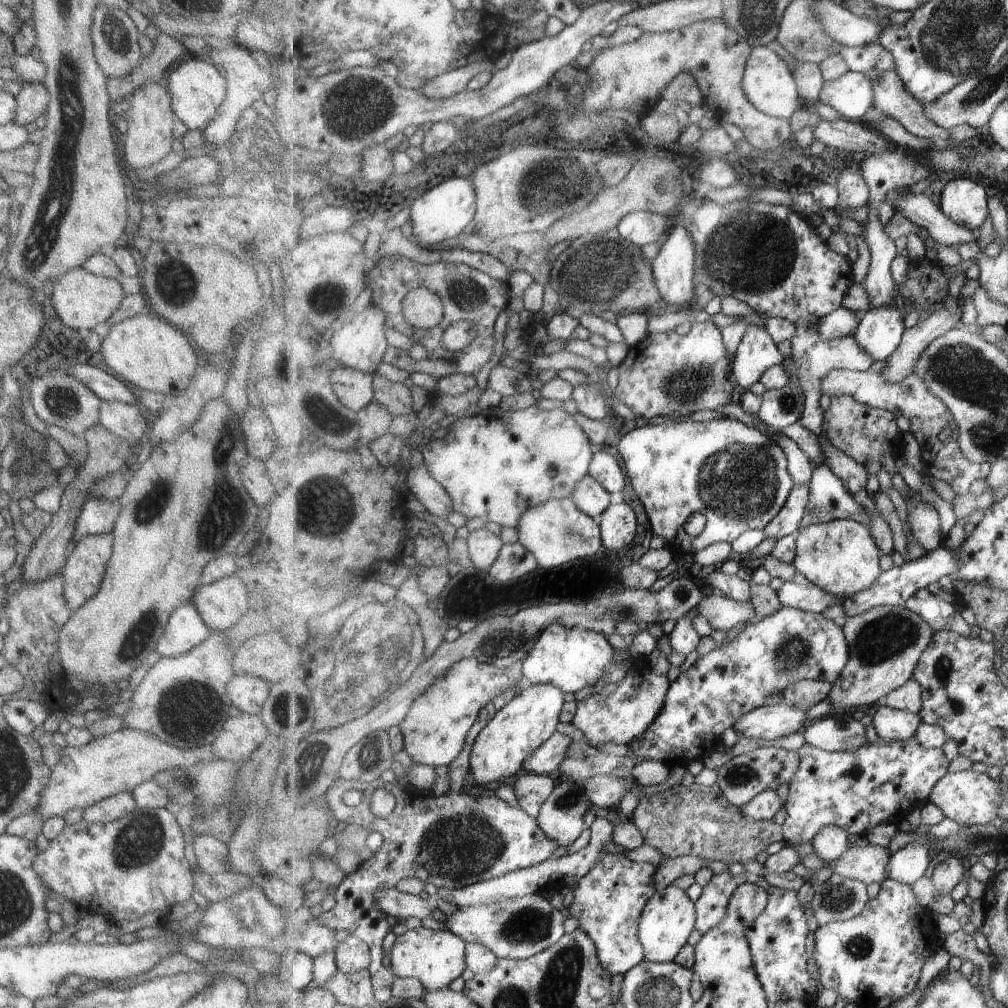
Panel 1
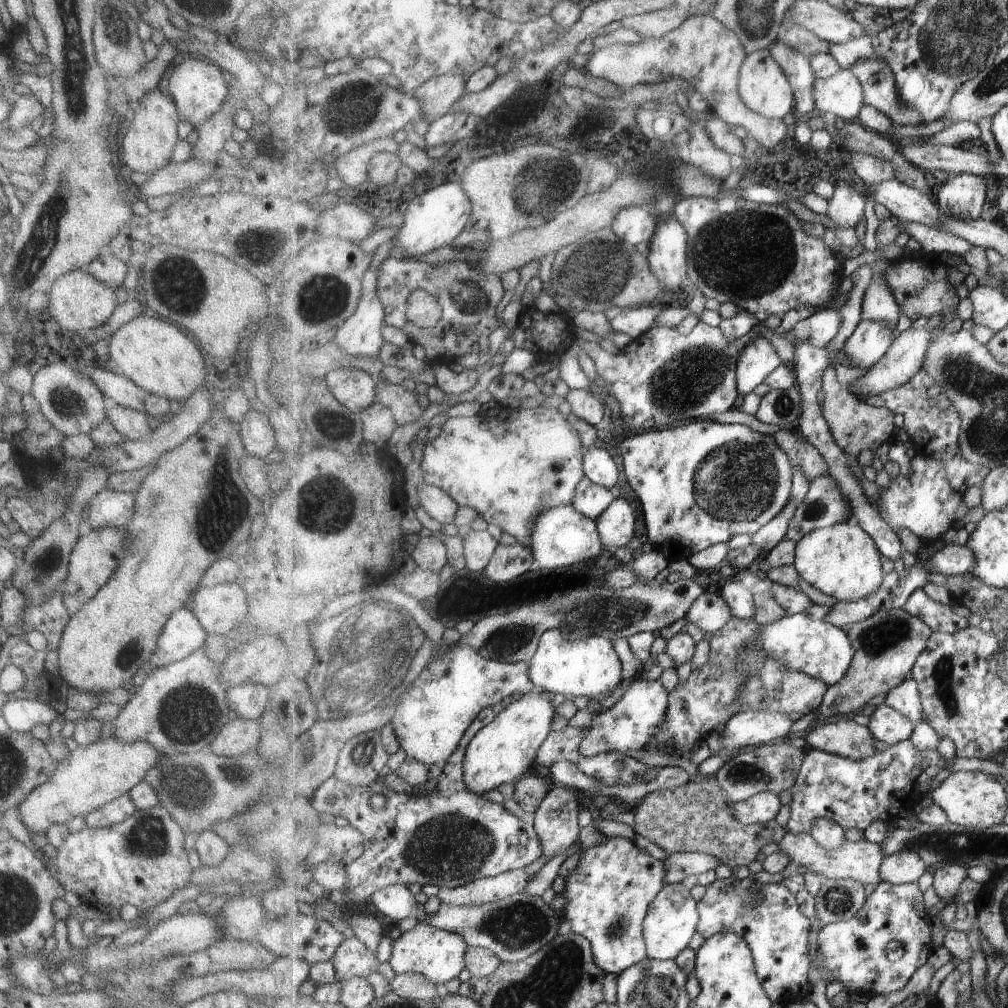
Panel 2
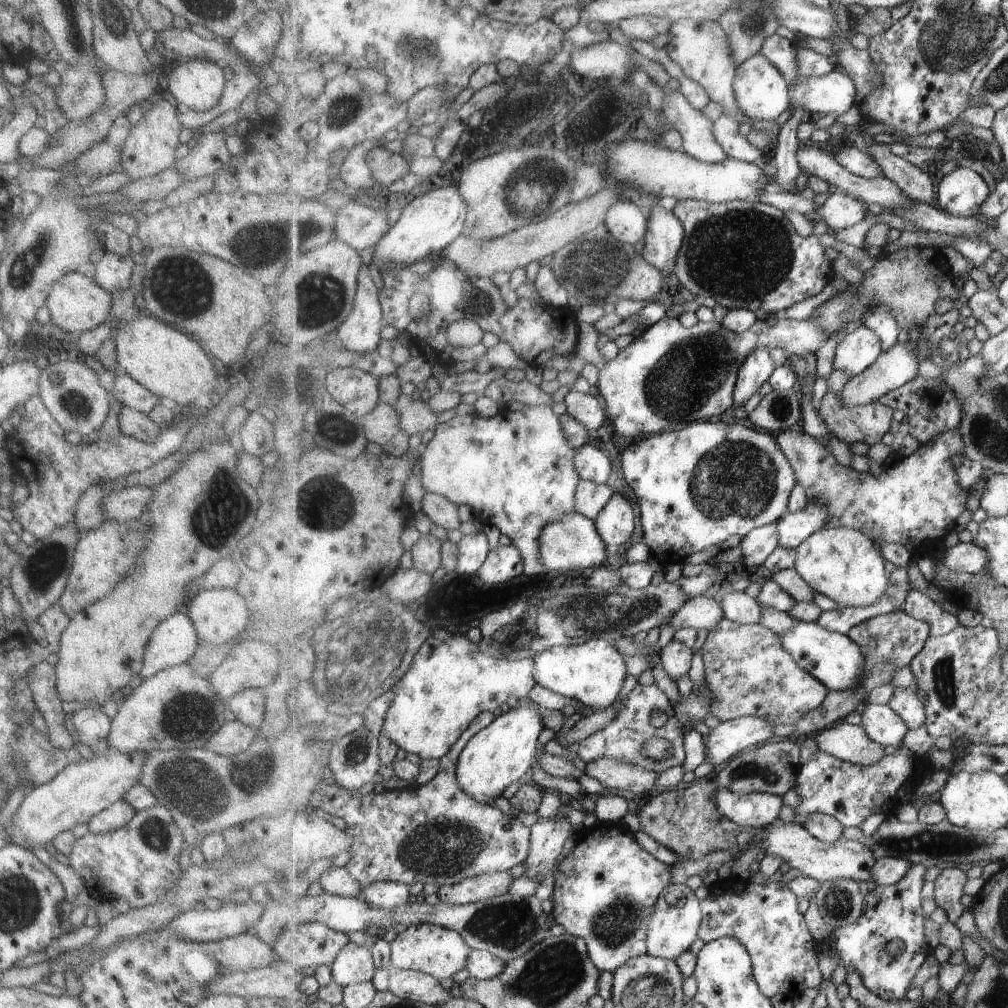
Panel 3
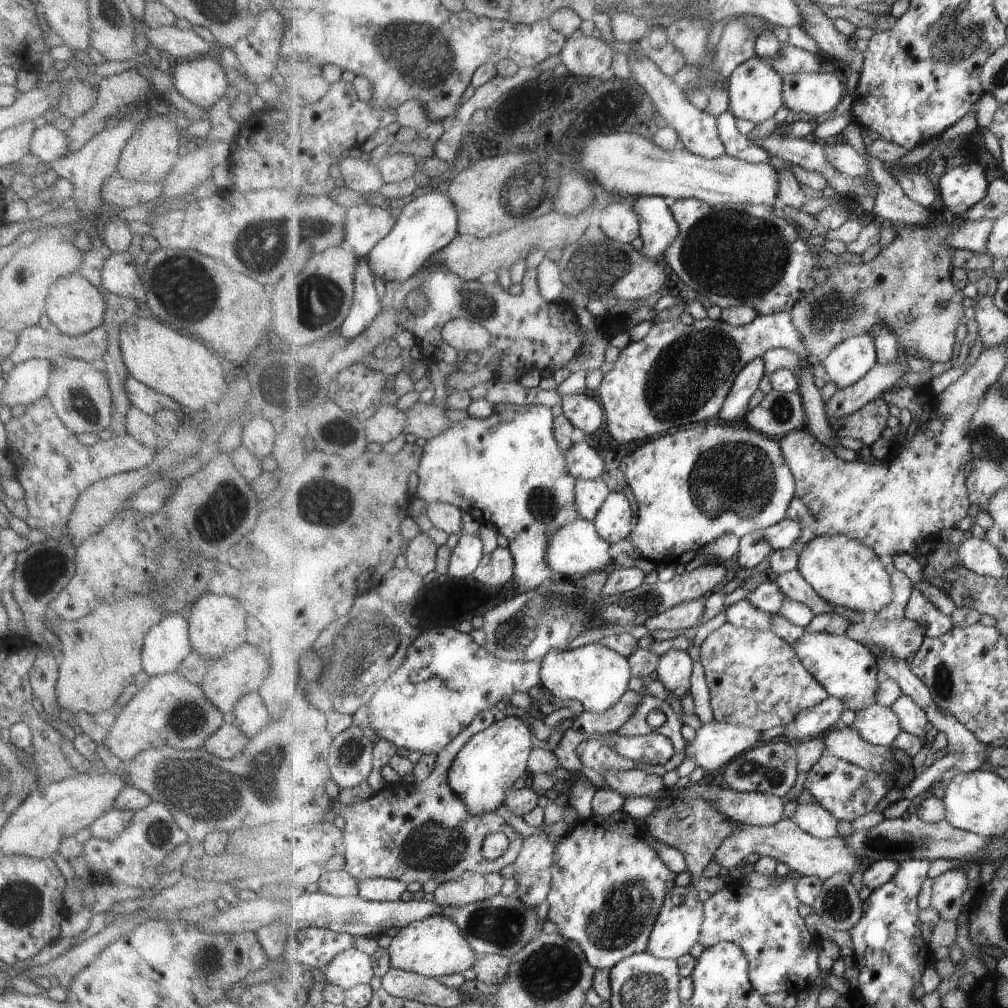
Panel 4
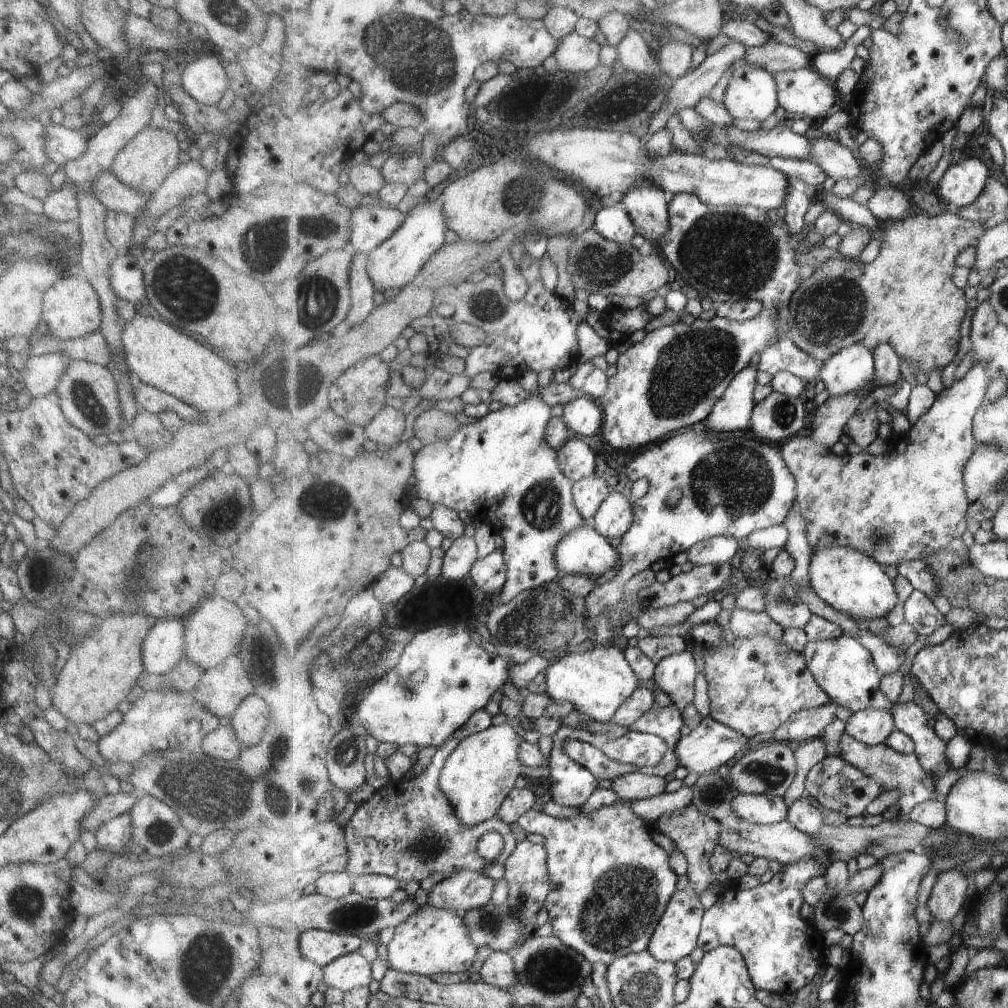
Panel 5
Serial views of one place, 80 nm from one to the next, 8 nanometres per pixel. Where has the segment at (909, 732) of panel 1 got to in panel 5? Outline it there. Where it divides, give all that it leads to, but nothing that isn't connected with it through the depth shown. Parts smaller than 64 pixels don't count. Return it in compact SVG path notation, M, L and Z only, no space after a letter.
M863 709L851 714L846 720L845 733L861 742L883 744L896 729L896 719L891 711Z

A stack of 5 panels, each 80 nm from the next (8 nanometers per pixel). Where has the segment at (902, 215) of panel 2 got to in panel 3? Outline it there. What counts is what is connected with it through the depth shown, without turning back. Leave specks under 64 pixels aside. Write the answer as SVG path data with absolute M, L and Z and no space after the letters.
M801 146L798 148L797 160L803 172L808 172L811 175L817 175L819 178L826 180L833 187L833 191L845 193L859 200L864 201L866 204L875 203L883 208L893 207L904 209L908 204L913 201L909 195L906 195L900 188L887 177L877 177L868 179L865 177L853 174L849 169L841 166L834 155L827 154L823 148L817 146Z

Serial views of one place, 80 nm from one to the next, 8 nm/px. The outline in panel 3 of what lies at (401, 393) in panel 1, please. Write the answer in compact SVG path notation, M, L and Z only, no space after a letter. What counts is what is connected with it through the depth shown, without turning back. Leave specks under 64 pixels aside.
M402 392L396 409L400 414L400 426L407 436L421 435L427 430L433 430L433 428L436 430L439 426L437 412L433 412L428 403L413 400L406 392Z

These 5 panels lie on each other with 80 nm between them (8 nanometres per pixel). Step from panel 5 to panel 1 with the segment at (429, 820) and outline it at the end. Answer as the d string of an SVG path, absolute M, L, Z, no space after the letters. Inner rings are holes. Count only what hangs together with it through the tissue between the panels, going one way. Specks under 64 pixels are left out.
M493 704L481 709L480 717L469 731L461 754L448 767L446 778L450 782L448 791L441 796L415 795L407 788L400 788L396 782L388 783L380 777L370 783L339 779L330 786L317 804L316 816L321 819L322 810L328 807L326 821L344 821L359 824L368 832L379 832L383 843L378 851L363 861L357 870L346 875L346 879L335 889L332 898L324 901L318 910L321 924L334 931L345 930L369 944L372 963L369 965L374 986L375 1002L387 1002L392 994L392 986L397 975L391 966L383 965L383 940L391 932L393 919L376 911L375 894L381 886L394 887L403 878L419 878L438 889L460 889L487 879L506 875L517 869L526 869L545 862L558 844L549 838L533 818L520 806L511 806L495 796L474 797L465 792L462 777L470 768L471 751L479 733L495 718L497 710ZM377 788L384 788L395 796L396 805L385 817L377 817L369 804ZM358 790L362 800L356 806L343 802L345 792Z

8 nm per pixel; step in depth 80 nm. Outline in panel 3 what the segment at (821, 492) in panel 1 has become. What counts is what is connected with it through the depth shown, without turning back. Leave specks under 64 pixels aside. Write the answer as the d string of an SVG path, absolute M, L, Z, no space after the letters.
M818 501L809 503L804 511L787 512L776 523L781 547L797 549L806 538L825 528L830 514Z

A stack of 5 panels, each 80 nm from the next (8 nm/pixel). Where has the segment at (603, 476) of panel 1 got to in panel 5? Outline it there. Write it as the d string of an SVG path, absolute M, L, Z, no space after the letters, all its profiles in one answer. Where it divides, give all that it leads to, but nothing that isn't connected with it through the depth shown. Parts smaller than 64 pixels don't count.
M569 439L558 450L558 463L570 479L579 481L597 470L595 452L579 439Z

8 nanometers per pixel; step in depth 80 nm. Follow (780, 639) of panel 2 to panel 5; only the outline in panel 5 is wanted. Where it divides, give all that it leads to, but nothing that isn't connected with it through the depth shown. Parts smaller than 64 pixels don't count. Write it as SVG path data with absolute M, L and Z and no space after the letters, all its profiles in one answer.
M844 634L837 640L810 641L803 656L819 686L838 705L845 706L853 713L863 709L890 711L894 707L890 698L880 687L881 674L876 667L871 651L867 650L857 638Z

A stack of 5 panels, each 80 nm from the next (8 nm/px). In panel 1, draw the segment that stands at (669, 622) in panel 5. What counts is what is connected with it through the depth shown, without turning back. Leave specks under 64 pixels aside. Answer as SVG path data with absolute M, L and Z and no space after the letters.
M708 595L698 604L696 616L708 620L714 630L728 631L735 625L751 622L755 609L751 602L742 603L727 595Z

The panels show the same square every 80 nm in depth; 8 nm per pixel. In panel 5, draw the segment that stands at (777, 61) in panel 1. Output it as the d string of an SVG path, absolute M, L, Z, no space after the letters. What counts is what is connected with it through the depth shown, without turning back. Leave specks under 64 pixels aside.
M738 64L725 90L723 102L735 119L767 120L780 106L774 73L755 65Z

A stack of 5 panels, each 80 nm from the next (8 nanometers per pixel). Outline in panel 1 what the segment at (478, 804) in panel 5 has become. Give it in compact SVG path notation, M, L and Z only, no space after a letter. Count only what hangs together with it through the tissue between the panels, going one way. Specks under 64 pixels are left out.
M525 683L518 689L474 742L469 770L476 784L485 786L495 781L512 782L525 772L524 764L557 733L563 704L565 693L556 686Z

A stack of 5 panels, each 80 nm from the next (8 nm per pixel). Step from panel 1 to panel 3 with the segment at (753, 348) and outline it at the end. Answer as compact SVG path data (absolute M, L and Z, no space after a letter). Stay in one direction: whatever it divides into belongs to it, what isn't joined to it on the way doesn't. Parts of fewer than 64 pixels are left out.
M759 349L755 353L751 353L738 374L733 406L727 409L724 418L733 420L742 415L742 406L757 394L757 390L765 382L768 382L776 368L776 362L767 349Z

